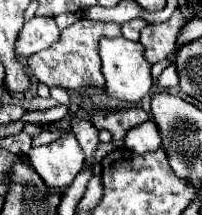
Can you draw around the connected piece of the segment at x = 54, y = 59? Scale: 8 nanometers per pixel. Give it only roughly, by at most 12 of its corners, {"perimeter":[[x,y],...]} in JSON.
{"perimeter":[[80,19],[26,59],[48,87],[104,87],[98,43],[114,21]]}

